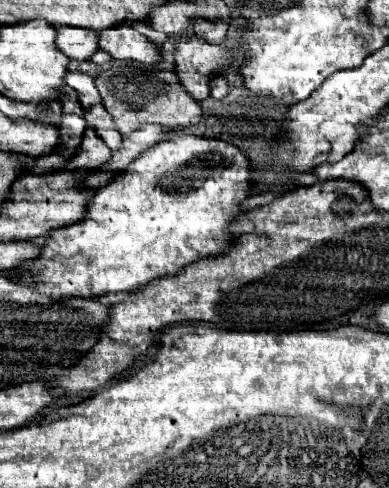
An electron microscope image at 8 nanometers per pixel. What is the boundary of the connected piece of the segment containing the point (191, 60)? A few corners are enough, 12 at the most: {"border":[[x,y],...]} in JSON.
{"border":[[200,38],[174,46],[174,72],[198,102],[234,58]]}

